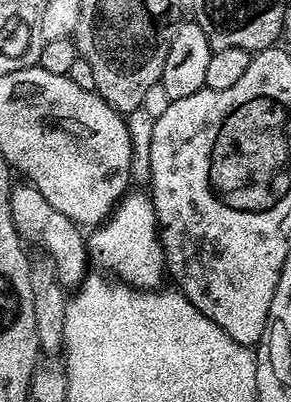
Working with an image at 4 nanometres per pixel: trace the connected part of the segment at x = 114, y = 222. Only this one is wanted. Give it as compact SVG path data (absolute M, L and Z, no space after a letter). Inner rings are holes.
M149 192L130 193L114 209L114 214L88 237L88 257L99 270L136 289L154 291L167 276L166 257L158 238L158 220Z

